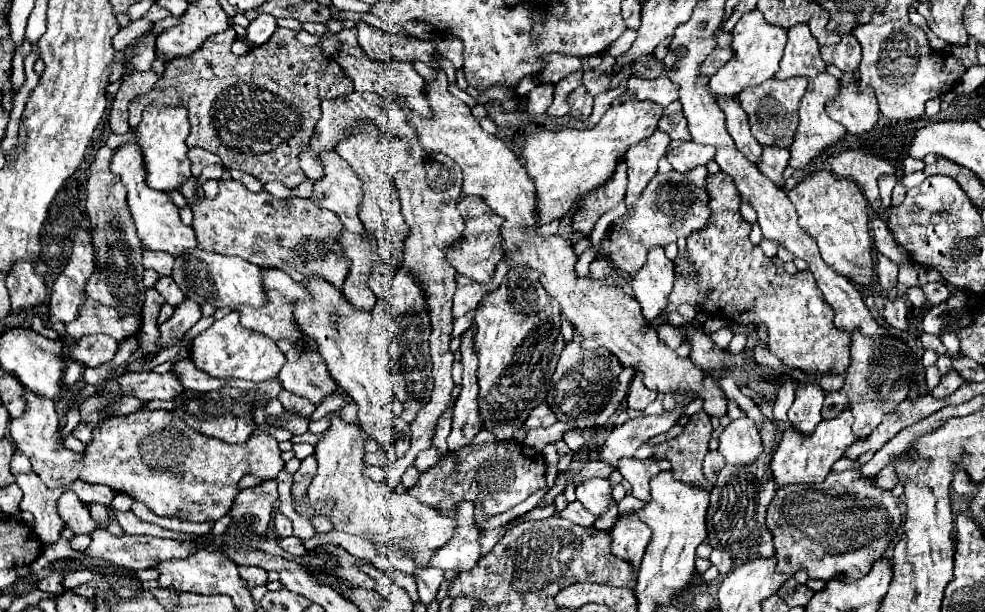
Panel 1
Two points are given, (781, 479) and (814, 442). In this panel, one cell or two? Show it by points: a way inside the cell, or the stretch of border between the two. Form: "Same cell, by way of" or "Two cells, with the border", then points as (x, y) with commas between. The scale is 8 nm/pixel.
Same cell, by way of (787, 477), (801, 459)

